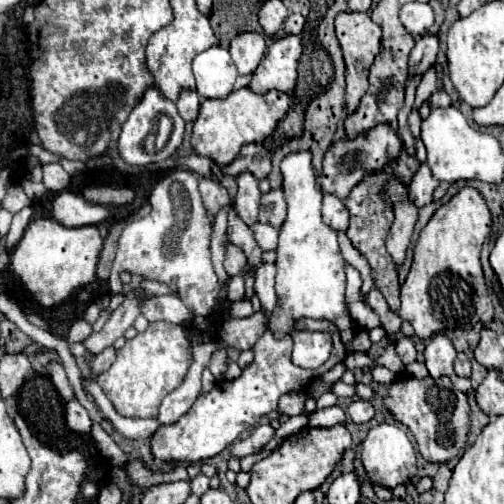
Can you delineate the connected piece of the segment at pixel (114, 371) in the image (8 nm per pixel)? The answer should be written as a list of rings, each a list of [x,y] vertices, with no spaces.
[[[160,320],[152,322],[132,340],[126,340],[126,344],[116,350],[116,362],[96,380],[120,416],[156,418],[160,402],[166,394],[170,394],[176,386],[182,384],[188,366],[188,332],[184,332],[184,326],[180,324]]]

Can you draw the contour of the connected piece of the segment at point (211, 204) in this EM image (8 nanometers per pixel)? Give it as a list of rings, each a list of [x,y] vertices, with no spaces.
[[[202,178],[200,184],[198,184],[198,190],[200,190],[202,202],[206,206],[206,212],[210,216],[216,216],[216,212],[230,202],[226,188],[220,186],[220,184],[216,184],[216,182],[212,182],[210,178]]]

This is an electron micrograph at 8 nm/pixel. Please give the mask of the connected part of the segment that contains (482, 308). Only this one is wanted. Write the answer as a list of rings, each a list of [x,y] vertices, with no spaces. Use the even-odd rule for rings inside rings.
[[[464,186],[450,202],[442,204],[430,222],[422,228],[414,248],[410,274],[400,290],[402,320],[408,320],[418,338],[426,340],[444,330],[470,330],[476,322],[490,322],[494,316],[492,300],[486,292],[486,282],[480,266],[480,250],[490,234],[492,214],[484,196],[470,186]],[[434,278],[434,306],[430,284]]]

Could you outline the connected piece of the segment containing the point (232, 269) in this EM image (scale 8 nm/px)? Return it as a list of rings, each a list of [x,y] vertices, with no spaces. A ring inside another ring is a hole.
[[[228,244],[228,246],[226,246],[226,260],[224,260],[224,268],[226,268],[228,276],[236,276],[236,274],[242,270],[244,264],[246,264],[244,252],[242,252],[238,246]]]

